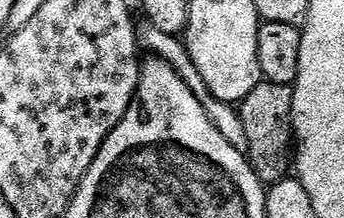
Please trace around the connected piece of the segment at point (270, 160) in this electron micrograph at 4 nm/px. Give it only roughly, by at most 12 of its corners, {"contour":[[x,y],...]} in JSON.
{"contour":[[261,80],[238,112],[268,187],[294,157],[292,86]]}

